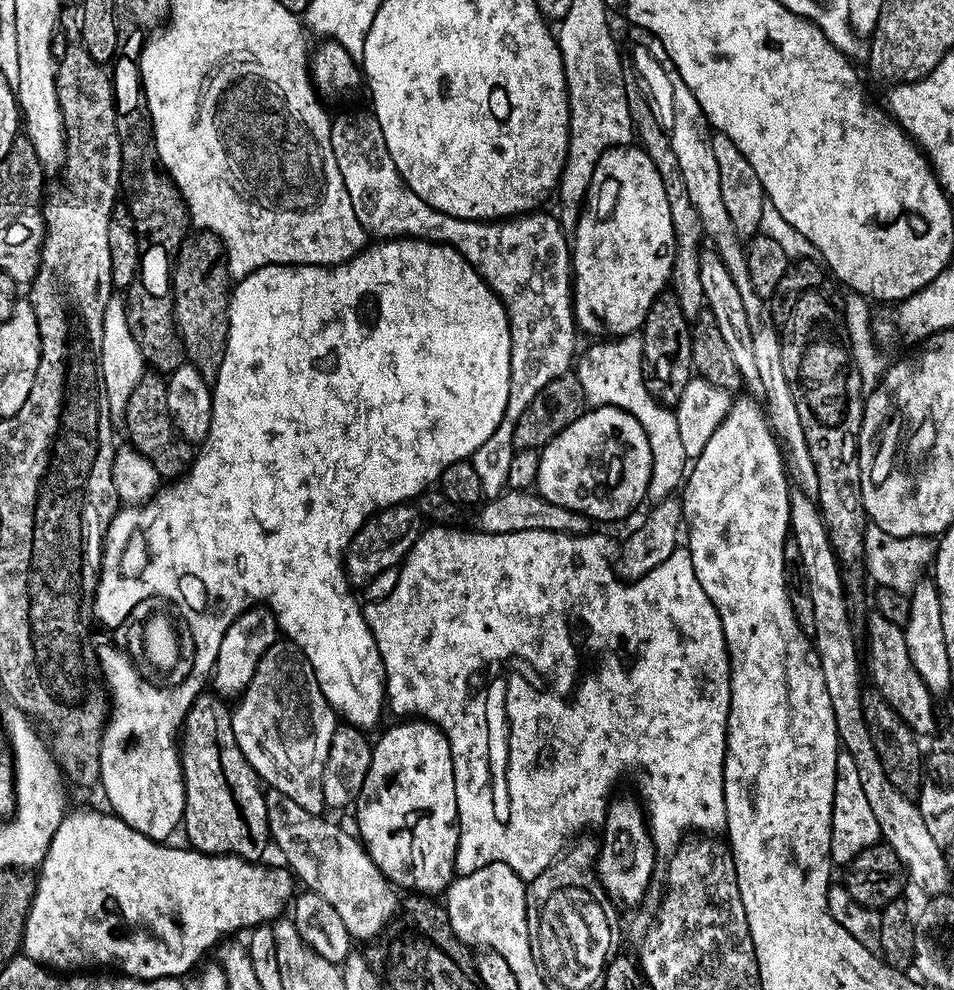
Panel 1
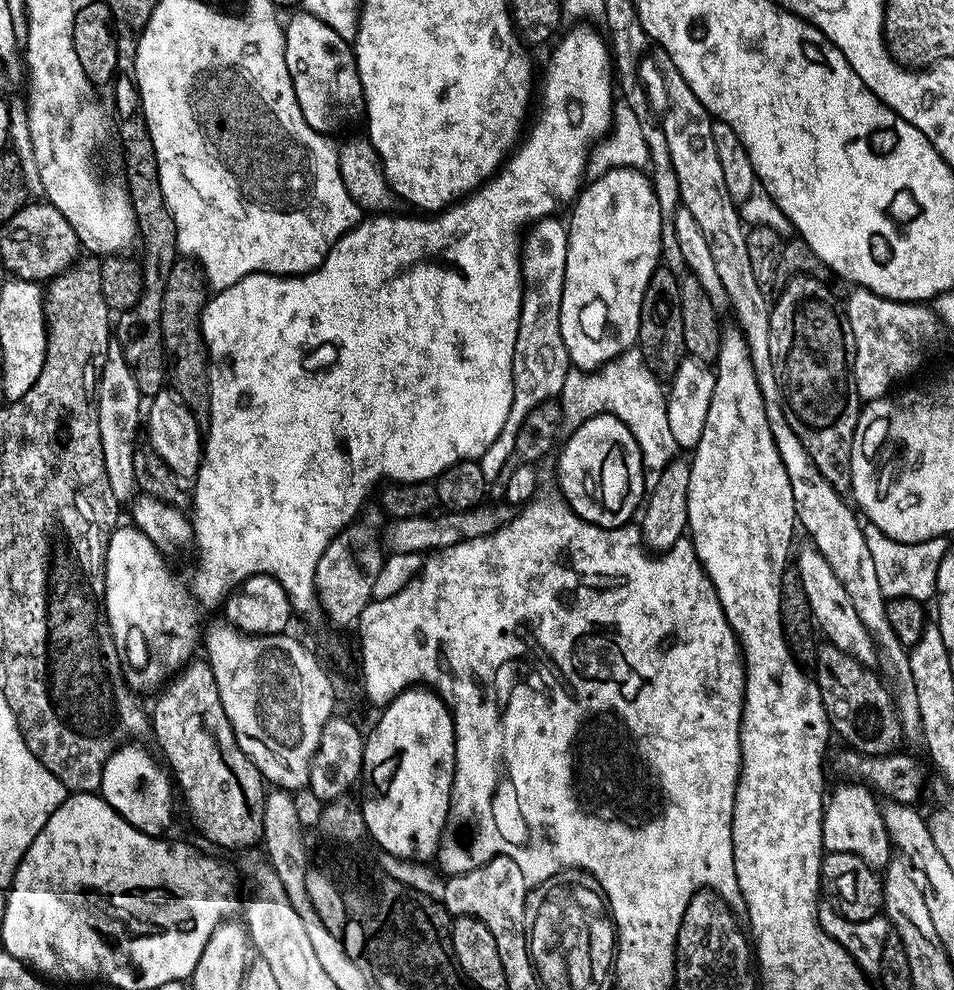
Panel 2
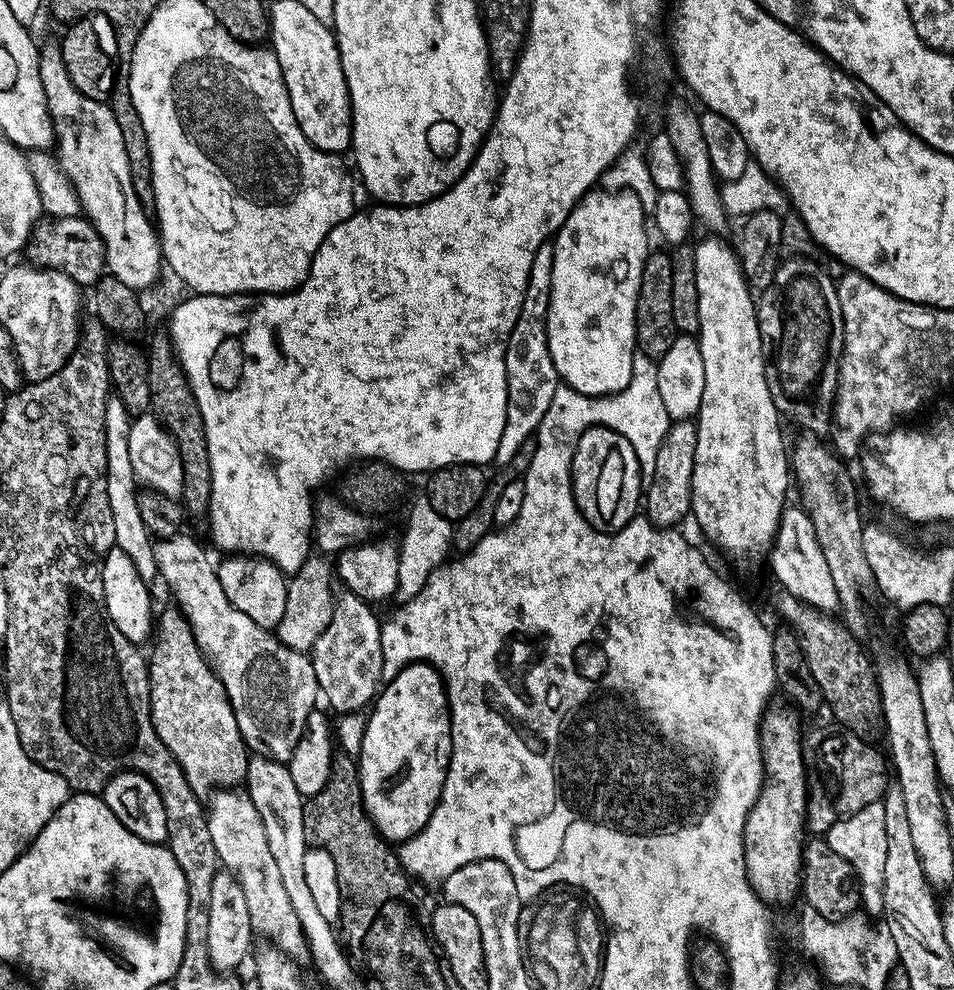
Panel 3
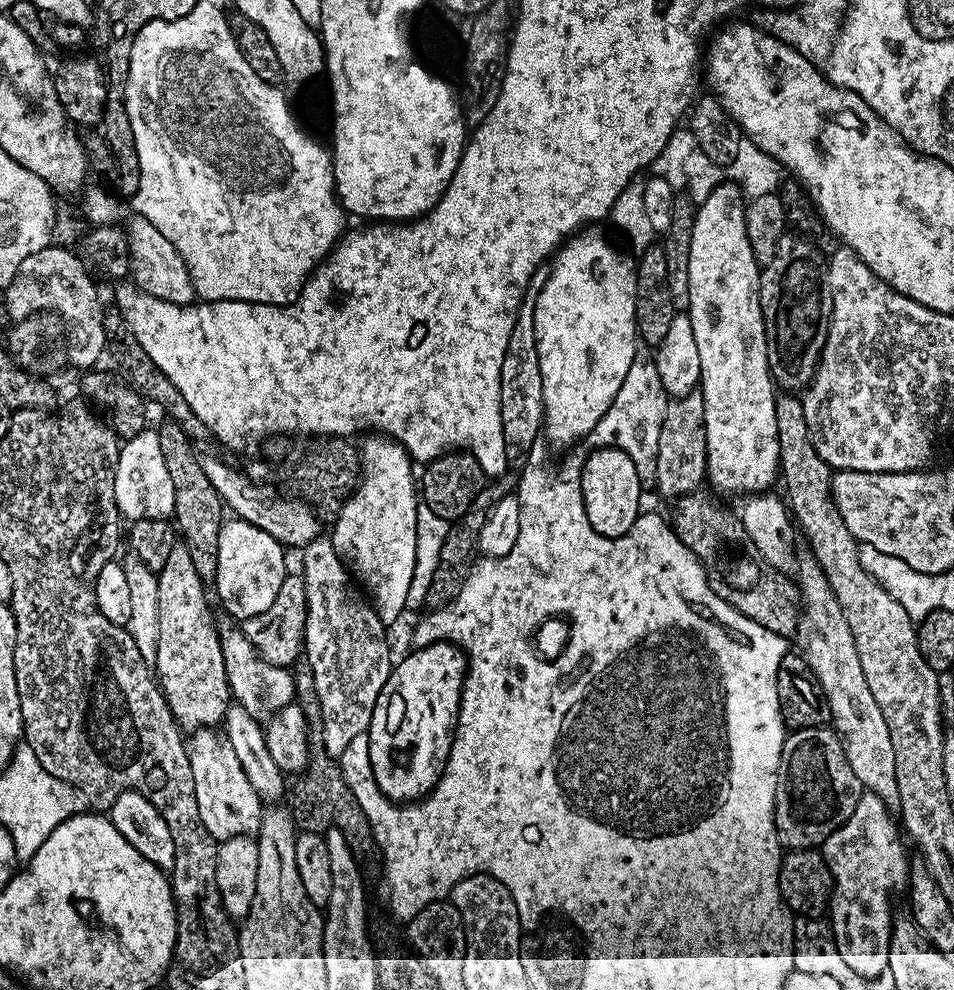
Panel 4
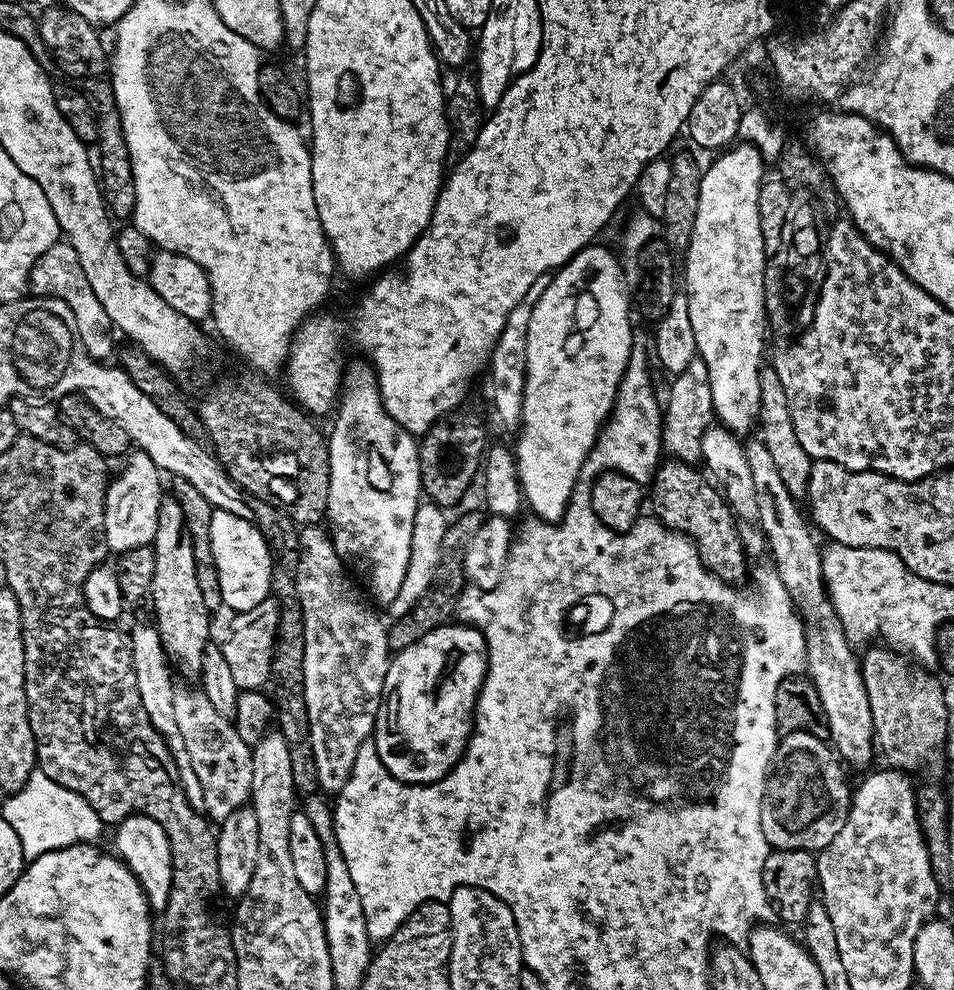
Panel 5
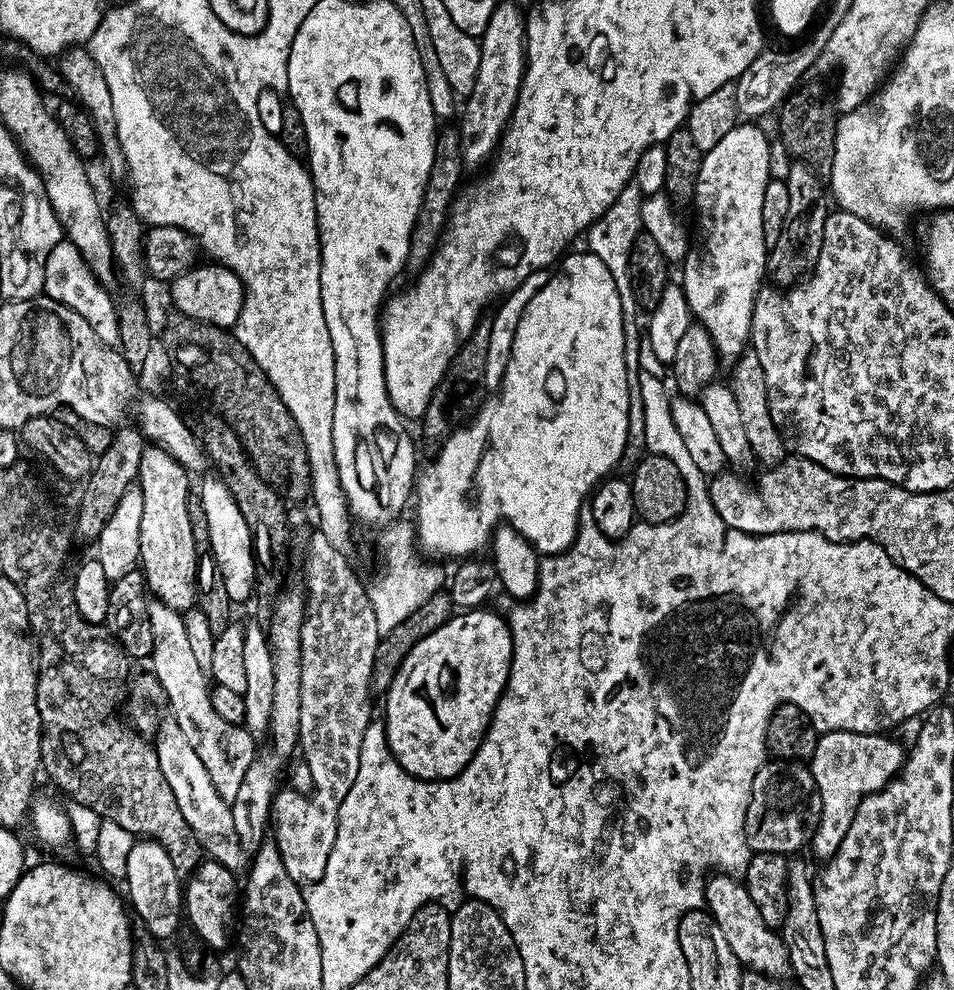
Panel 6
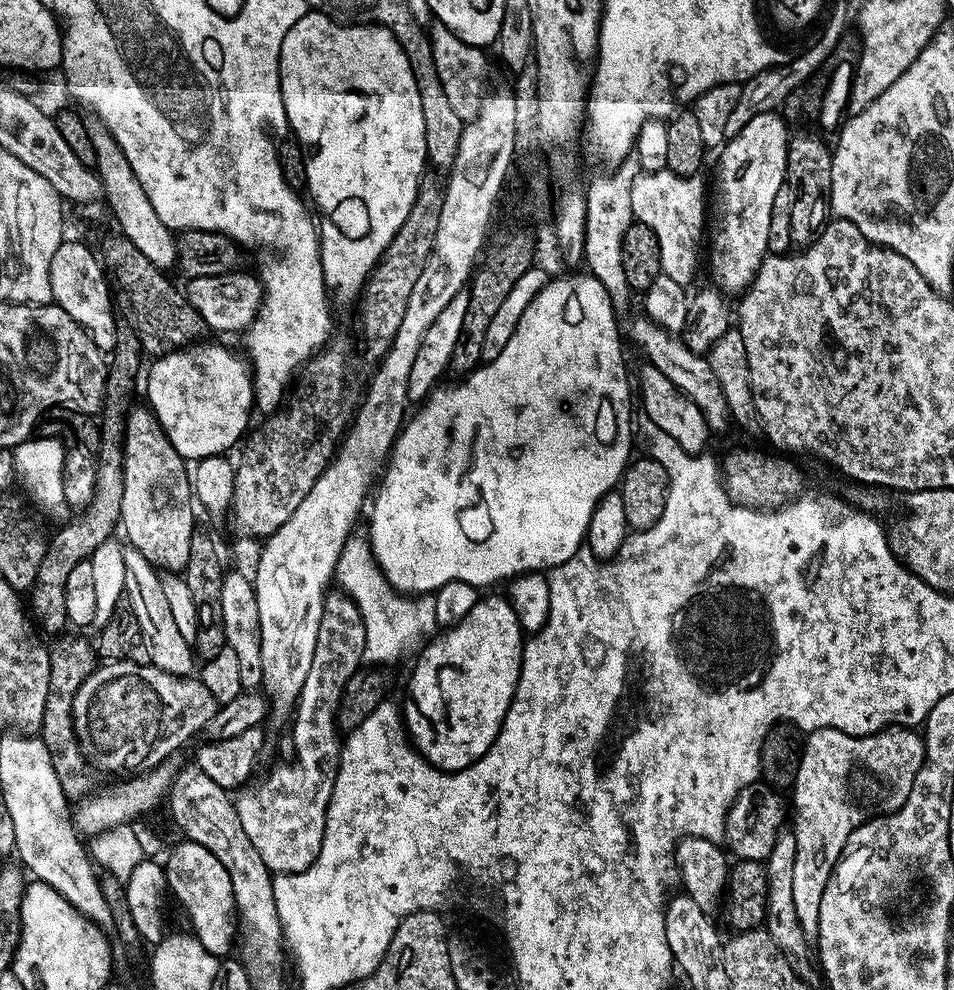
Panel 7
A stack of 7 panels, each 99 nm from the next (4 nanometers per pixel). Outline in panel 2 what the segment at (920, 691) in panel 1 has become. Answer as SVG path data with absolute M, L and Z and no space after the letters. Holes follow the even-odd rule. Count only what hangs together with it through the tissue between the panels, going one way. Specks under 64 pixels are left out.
M805 544L798 552L798 560L795 559L795 567L800 576L800 584L810 604L813 621L823 634L823 637L842 650L855 657L868 667L875 667L879 663L878 647L867 628L862 624L860 617L856 615L852 601L848 597L843 585L828 566L819 550L812 544Z

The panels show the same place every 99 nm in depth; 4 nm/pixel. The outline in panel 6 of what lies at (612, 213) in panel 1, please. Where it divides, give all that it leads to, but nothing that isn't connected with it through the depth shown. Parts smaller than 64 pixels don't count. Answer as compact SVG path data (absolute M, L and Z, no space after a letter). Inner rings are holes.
M582 250L582 252L576 252L565 255L563 259L559 261L558 267L549 275L546 286L542 286L542 290L538 294L534 294L534 298L530 298L530 306L526 306L526 310L522 314L522 318L518 322L516 327L516 333L514 334L514 346L510 350L510 362L506 366L506 374L502 378L499 389L495 394L489 395L481 404L480 409L476 411L475 416L471 417L463 426L455 429L452 435L444 441L440 452L436 456L436 461L433 464L428 464L419 469L418 475L414 481L414 504L416 500L416 532L420 535L420 544L429 552L429 557L436 558L434 556L460 556L459 558L472 558L480 552L489 547L492 533L496 531L498 525L501 523L502 518L511 524L514 530L518 530L518 534L522 534L526 539L532 543L533 548L537 553L544 556L554 556L557 552L564 552L566 549L576 541L576 530L580 527L580 513L585 507L586 501L589 499L590 490L595 489L597 485L601 483L609 475L608 472L616 463L620 460L620 455L624 452L624 447L630 444L628 436L628 411L630 410L630 394L628 393L627 384L627 364L624 357L624 345L626 343L626 337L624 337L624 312L626 312L626 305L619 301L618 287L615 285L614 278L611 277L610 270L606 268L602 259L596 257L589 250Z

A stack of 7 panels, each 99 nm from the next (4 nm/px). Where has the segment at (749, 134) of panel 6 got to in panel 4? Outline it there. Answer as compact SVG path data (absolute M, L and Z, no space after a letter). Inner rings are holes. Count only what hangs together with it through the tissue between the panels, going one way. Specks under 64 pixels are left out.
M735 183L717 185L696 210L694 238L690 238L690 298L686 314L694 326L698 359L702 362L698 391L704 399L706 418L707 483L713 489L741 494L767 493L780 476L778 450L777 389L768 369L768 343L760 305L761 265L756 263L750 238L746 238L745 201Z

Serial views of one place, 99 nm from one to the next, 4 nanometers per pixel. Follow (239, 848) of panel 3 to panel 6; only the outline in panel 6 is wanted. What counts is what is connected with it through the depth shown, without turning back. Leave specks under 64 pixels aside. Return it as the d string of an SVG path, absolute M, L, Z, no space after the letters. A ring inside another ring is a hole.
M157 599L149 603L148 613L152 635L150 672L161 684L163 699L172 707L169 708L170 714L178 722L178 726L182 726L186 742L190 742L190 746L194 746L194 754L202 758L202 766L206 766L206 774L210 774L214 790L218 790L224 800L231 802L242 787L242 777L246 770L250 770L250 762L256 757L257 741L247 728L226 722L211 705L210 680L205 668L198 666L198 658L194 658L186 634L184 616Z

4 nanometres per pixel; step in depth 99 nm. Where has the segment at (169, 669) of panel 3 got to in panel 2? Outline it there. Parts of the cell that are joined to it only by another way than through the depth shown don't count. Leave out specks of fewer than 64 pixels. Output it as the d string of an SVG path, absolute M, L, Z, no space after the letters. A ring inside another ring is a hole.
M196 658L185 664L169 683L163 685L156 698L156 705L150 708L150 732L153 737L156 735L156 744L164 755L163 763L170 769L178 785L179 795L180 792L184 795L197 830L220 848L259 845L264 834L266 781L254 762L242 754L242 746L238 746L234 738L230 718L226 718L226 710L222 710L222 698L218 698L218 682L214 682L212 667L207 659Z

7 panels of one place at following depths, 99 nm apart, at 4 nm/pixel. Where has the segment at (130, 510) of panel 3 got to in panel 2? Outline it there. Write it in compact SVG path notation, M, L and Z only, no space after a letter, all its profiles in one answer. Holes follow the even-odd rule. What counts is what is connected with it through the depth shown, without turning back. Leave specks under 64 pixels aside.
M108 345L108 357L102 366L102 374L96 391L98 402L98 430L102 438L102 462L106 462L106 478L117 502L128 502L137 491L134 466L138 459L136 435L142 432L142 397L140 387L134 382L120 345Z

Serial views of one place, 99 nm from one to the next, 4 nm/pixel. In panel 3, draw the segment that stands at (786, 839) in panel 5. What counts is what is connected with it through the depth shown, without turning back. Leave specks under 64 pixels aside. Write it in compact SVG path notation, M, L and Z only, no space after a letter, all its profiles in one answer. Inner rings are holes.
M816 728L803 737L804 770L808 773L808 815L806 828L812 834L827 834L830 826L845 820L850 814L858 814L871 804L879 804L884 799L884 764L880 752L871 748L869 741L855 736L847 730L827 732Z

